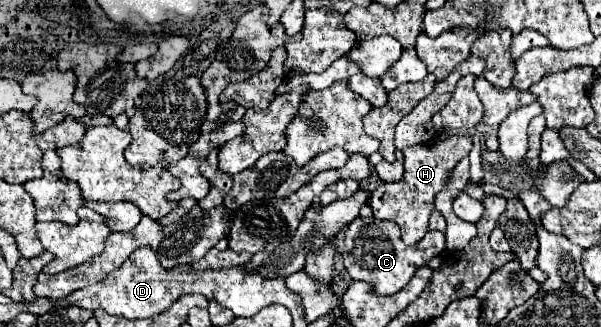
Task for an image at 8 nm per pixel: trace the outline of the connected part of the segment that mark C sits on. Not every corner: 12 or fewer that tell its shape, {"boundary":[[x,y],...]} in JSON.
{"boundary":[[358,216],[344,268],[378,296],[400,292],[444,250],[442,232],[406,246],[396,222]]}

